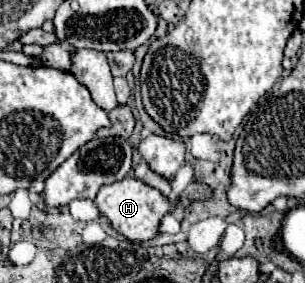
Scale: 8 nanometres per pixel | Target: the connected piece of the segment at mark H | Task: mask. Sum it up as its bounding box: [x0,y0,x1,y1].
[95,176,175,242]

